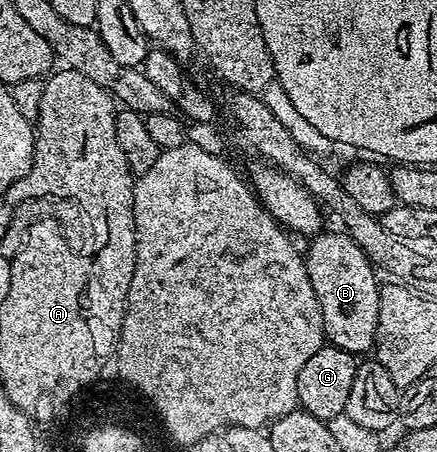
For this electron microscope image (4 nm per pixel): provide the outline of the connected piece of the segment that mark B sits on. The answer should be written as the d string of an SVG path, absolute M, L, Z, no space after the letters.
M345 231L323 232L315 236L310 245L310 257L305 258L306 270L316 291L318 311L322 315L325 340L345 353L369 354L374 347L374 336L380 315L379 274L371 265L366 252Z

